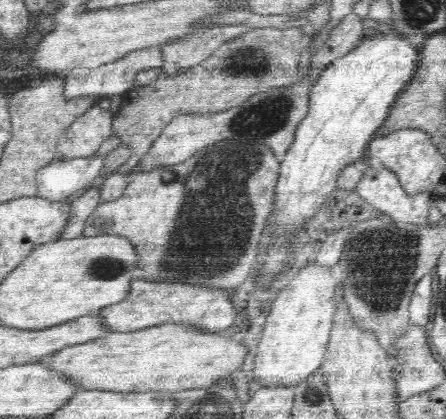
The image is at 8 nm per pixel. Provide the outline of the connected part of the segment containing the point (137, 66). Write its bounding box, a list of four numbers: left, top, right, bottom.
[64,47,164,99]

